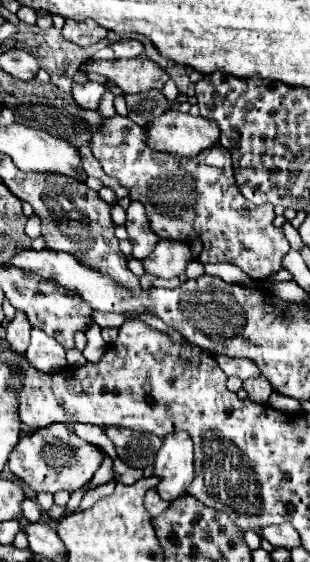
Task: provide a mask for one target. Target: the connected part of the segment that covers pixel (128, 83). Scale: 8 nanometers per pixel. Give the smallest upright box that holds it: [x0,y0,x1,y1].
[82,57,170,93]

